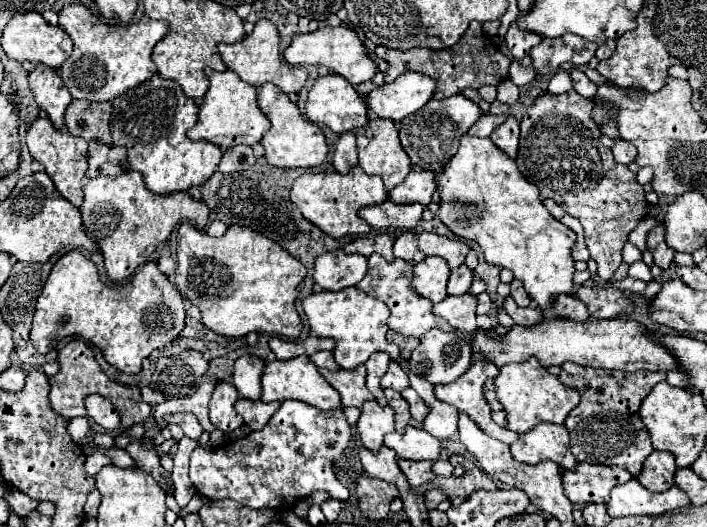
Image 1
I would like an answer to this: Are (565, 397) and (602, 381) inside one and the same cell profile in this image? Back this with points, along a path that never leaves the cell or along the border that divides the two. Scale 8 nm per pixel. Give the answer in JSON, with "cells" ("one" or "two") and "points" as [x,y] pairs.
{"cells":"two","points":[[558,377],[558,380],[565,386],[578,390],[581,397],[580,404],[568,414],[564,425]]}

